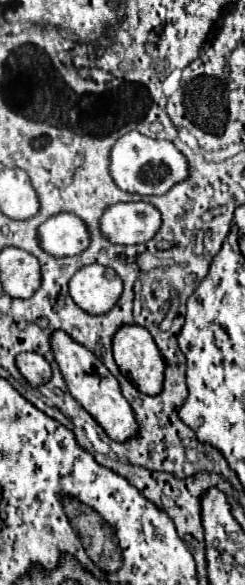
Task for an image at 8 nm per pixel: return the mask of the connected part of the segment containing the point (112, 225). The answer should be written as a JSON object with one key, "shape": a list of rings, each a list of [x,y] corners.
{"shape":[[[116,203],[102,215],[102,233],[118,245],[150,241],[162,227],[162,215],[152,203]]]}

